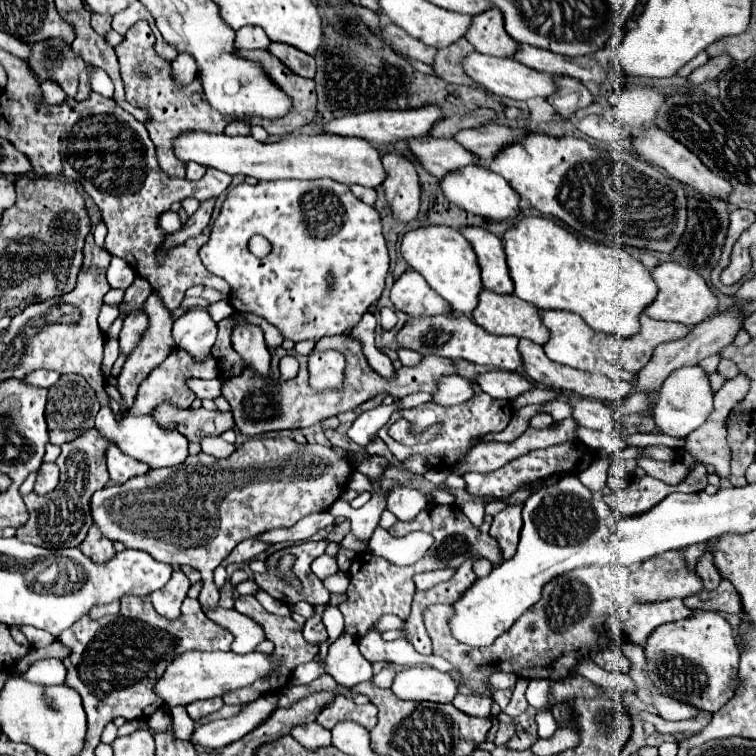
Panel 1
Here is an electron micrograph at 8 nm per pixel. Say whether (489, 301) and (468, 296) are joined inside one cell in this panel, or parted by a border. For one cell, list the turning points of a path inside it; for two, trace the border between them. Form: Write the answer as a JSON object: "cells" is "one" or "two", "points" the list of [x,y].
{"cells":"two","points":[[470,317],[471,314],[474,312],[474,309],[476,309],[476,307],[478,306],[480,293],[485,288]]}

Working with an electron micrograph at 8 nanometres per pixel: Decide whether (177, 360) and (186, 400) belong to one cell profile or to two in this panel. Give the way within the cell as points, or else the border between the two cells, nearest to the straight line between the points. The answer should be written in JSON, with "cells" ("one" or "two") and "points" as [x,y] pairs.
{"cells":"one","points":[[172,381]]}

